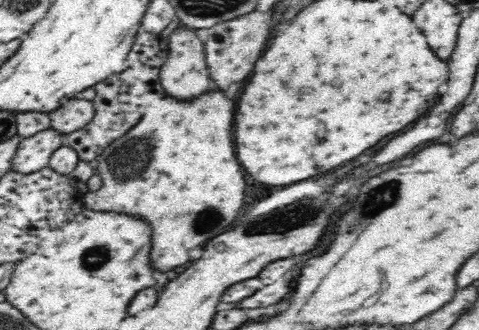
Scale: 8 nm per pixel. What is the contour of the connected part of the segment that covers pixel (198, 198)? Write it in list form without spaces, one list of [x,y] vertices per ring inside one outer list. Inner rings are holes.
[[[217,88],[188,100],[167,95],[157,99],[123,137],[97,158],[97,171],[103,183],[97,191],[83,195],[83,207],[147,219],[153,227],[151,263],[155,269],[169,271],[187,263],[193,247],[207,243],[233,223],[245,199],[245,177],[233,151],[233,115],[233,99]]]

